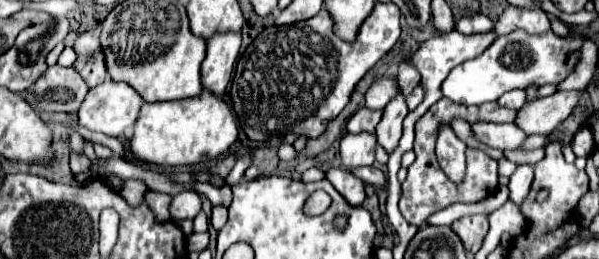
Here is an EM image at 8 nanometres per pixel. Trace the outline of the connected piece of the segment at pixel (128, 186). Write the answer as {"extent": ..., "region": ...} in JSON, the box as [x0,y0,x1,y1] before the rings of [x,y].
{"extent":[120,180,146,206],"region":[[[124,180],[124,186],[122,186],[122,190],[120,190],[120,194],[122,194],[122,198],[128,202],[128,204],[132,204],[132,206],[136,206],[142,202],[142,198],[144,198],[144,194],[146,194],[146,184],[142,182],[142,180]]]}

